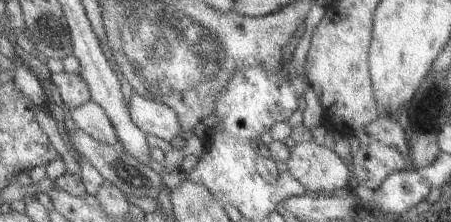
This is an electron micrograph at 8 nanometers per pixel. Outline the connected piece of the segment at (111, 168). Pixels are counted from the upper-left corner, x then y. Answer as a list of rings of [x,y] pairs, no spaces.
[[[81,129],[70,131],[69,139],[69,144],[73,147],[71,149],[75,149],[79,155],[85,157],[91,165],[101,172],[105,180],[111,180],[115,185],[121,187],[127,195],[157,198],[161,195],[161,191],[167,188],[161,173],[157,173],[155,169],[144,164],[139,158],[125,153],[123,147],[103,143]]]

